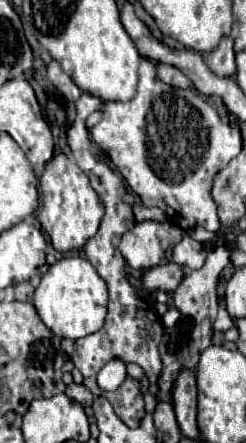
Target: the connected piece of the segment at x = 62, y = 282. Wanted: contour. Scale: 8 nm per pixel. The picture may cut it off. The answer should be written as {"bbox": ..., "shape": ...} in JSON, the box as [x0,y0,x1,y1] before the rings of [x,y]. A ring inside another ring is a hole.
{"bbox":[34,256,106,340],"shape":[[[68,256],[52,264],[34,292],[34,308],[38,310],[40,320],[60,338],[76,340],[98,332],[104,326],[106,304],[106,282],[98,276],[94,266],[82,256]]]}

